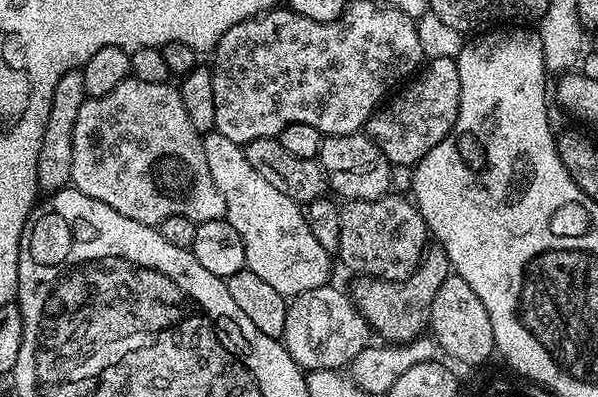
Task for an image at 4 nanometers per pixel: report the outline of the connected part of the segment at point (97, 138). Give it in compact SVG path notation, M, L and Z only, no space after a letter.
M129 77L105 96L85 98L73 124L70 185L146 226L158 227L173 216L198 224L223 218L226 212L225 200L206 164L203 139L189 124L178 89L167 82L145 84L145 80Z

